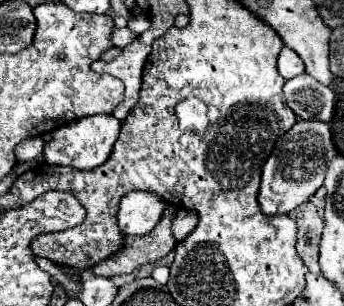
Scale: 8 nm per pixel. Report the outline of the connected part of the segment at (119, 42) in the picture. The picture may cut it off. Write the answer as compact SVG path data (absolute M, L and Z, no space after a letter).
M116 28L116 30L114 30L114 36L112 36L112 40L114 40L112 44L114 44L114 46L124 48L124 46L126 46L126 44L130 44L134 38L136 38L136 34L134 34L132 30L128 30L128 28L118 30L118 28Z

